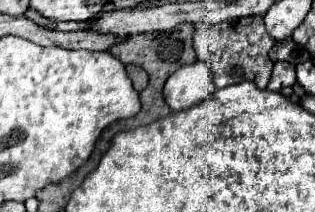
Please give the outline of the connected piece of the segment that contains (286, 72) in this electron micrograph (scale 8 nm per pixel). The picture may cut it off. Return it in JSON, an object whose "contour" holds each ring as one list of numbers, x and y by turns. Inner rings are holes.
{"contour":[[276,62,270,82,268,82,268,90,280,90,284,86,292,86,296,82,296,72,294,72,294,64,290,62]]}

